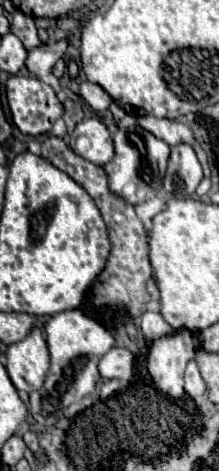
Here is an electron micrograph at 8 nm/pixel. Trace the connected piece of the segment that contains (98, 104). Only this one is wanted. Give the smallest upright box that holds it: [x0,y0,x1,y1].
[79,83,107,113]

